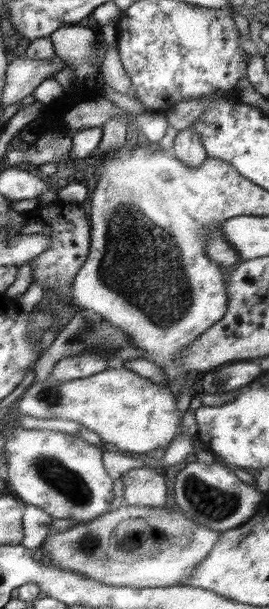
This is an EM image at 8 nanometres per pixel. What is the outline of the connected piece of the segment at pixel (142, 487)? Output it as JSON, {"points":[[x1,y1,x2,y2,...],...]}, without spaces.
{"points":[[149,467,129,470,124,481,124,505,163,507,166,501,167,486,164,476]]}

